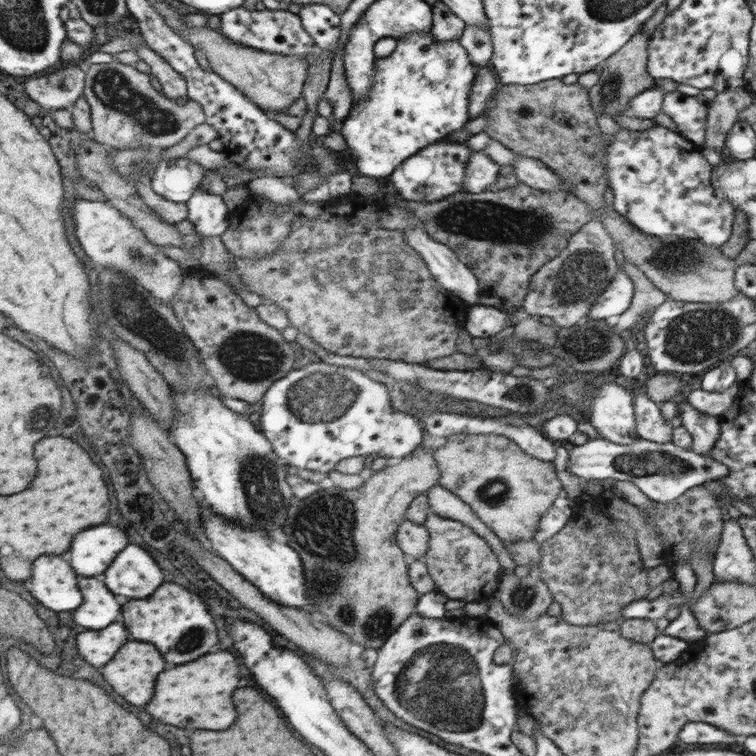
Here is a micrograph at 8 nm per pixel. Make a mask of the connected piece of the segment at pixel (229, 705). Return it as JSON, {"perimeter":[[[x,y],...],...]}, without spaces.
{"perimeter":[[[206,654],[200,658],[200,662],[188,662],[184,666],[166,670],[164,678],[160,678],[160,690],[152,700],[152,706],[148,706],[148,712],[152,712],[158,720],[178,728],[226,730],[238,718],[232,702],[232,692],[238,688],[240,678],[240,664],[234,654]]]}

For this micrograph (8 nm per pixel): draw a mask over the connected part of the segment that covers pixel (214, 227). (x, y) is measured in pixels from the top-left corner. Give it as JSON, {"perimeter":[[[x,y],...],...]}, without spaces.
{"perimeter":[[[198,187],[185,202],[188,220],[194,224],[194,233],[201,238],[221,235],[228,228],[228,206],[222,195],[212,194]]]}

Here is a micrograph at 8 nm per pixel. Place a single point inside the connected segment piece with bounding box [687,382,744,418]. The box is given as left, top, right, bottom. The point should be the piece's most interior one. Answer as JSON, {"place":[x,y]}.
{"place":[716,404]}

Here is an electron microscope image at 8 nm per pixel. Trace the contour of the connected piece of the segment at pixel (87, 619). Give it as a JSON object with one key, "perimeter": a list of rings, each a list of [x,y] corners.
{"perimeter":[[[81,578],[80,588],[84,590],[86,602],[72,611],[78,624],[92,630],[104,630],[124,614],[124,606],[106,582],[98,578]]]}

